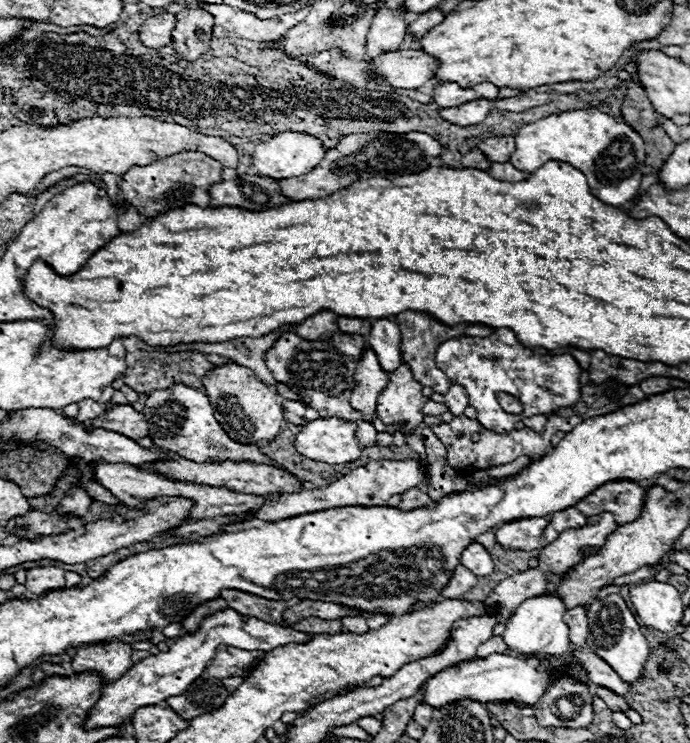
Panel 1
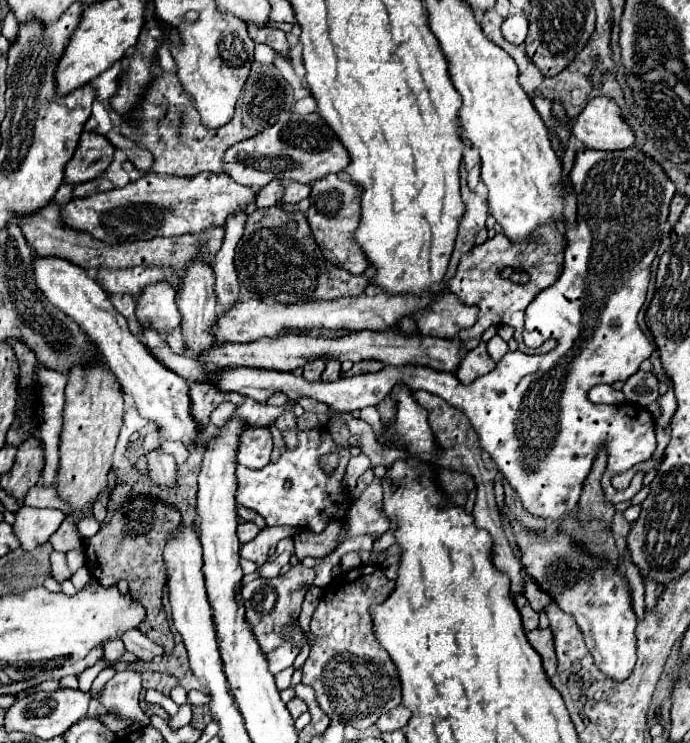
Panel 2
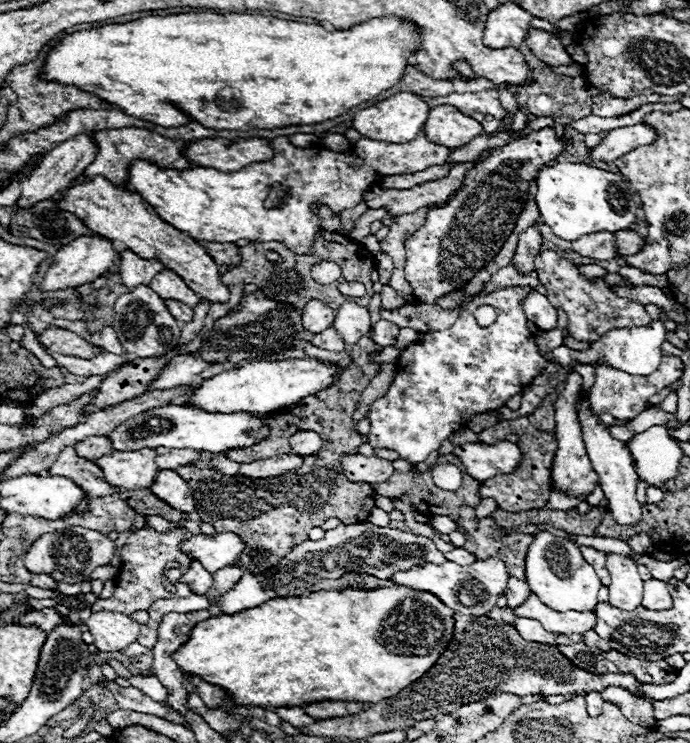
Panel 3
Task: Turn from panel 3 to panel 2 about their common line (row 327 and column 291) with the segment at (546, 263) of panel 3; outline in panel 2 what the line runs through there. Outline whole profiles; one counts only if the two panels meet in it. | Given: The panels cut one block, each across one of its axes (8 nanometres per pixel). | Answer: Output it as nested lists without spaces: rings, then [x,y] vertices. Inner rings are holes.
[[[300,564],[300,566],[292,566],[286,574],[278,574],[276,578],[258,578],[242,588],[246,614],[248,614],[246,618],[252,624],[252,630],[256,634],[262,652],[268,654],[270,650],[280,646],[280,642],[284,642],[284,628],[294,626],[294,622],[298,620],[304,596],[312,586],[314,578],[316,578],[316,570]]]

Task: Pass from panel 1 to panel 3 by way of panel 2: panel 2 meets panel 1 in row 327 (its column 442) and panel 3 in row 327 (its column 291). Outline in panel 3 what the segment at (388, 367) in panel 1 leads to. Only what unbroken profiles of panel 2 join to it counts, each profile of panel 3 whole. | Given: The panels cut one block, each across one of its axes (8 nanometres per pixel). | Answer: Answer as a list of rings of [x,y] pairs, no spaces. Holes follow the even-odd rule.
[[[378,320],[372,328],[372,340],[380,346],[392,346],[398,338],[398,332],[400,328],[394,324],[394,322],[388,322],[388,320]]]

